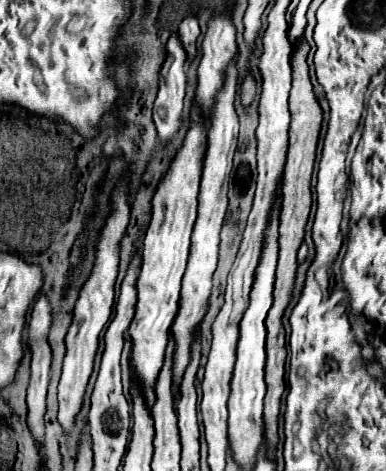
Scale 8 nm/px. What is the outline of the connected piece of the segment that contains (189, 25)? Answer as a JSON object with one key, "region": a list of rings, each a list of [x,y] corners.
{"region":[[[186,17],[182,23],[180,23],[180,29],[178,29],[178,37],[186,49],[186,55],[188,55],[188,61],[186,63],[192,63],[194,57],[196,57],[196,39],[200,35],[200,27],[198,27],[198,21],[196,17]]]}

